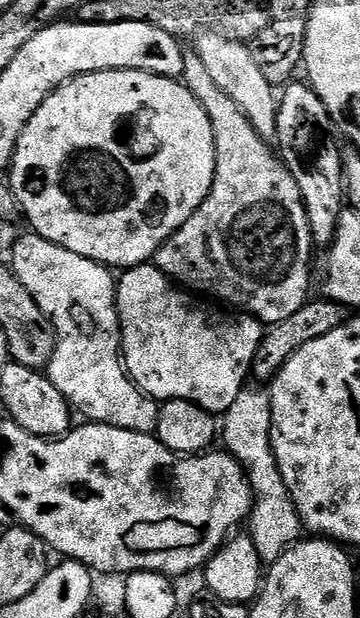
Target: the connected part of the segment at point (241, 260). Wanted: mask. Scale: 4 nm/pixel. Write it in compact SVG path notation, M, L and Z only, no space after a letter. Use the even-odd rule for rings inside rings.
M195 51L189 52L184 58L182 80L190 95L202 103L202 111L210 115L210 127L214 127L216 178L202 207L198 207L188 222L170 240L164 242L155 255L154 264L185 290L197 289L208 297L217 297L240 309L236 311L241 314L256 318L261 325L275 327L290 319L294 311L310 300L308 292L312 289L314 242L302 191L298 191L294 175L290 175L284 166L283 157L266 138L258 135L238 103L234 103L234 99L230 99L226 91L217 87L214 79L210 79L206 67L202 67L202 59L198 59Z

